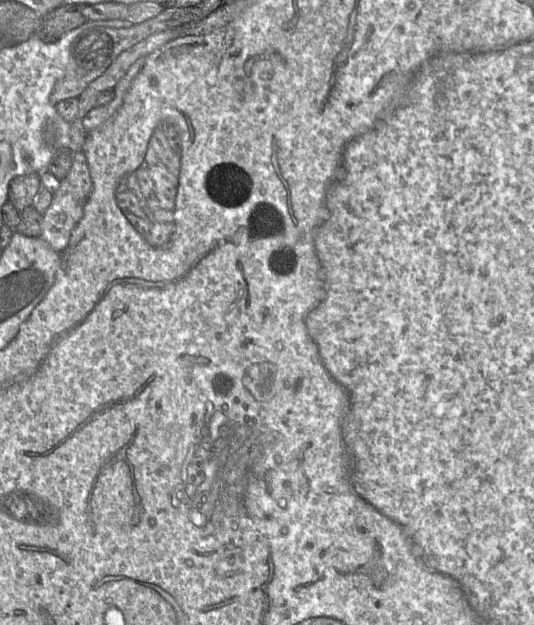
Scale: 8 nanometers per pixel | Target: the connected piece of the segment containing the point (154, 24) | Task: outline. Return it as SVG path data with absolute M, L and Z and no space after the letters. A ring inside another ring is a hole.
M196 4L190 7L165 6L163 10L145 22L130 24L127 27L92 27L81 32L73 41L65 75L57 81L51 95L50 102L55 105L68 98L78 98L86 87L115 61L125 50L130 49L148 36L168 29L175 29L184 24L198 21L214 10L214 4Z

